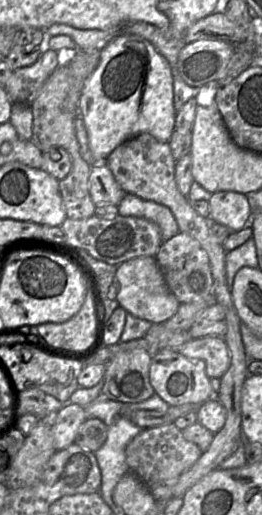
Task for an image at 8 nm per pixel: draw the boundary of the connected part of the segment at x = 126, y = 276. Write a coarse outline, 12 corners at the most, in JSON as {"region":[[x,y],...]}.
{"region":[[155,257],[118,265],[119,306],[162,324],[181,303]]}

